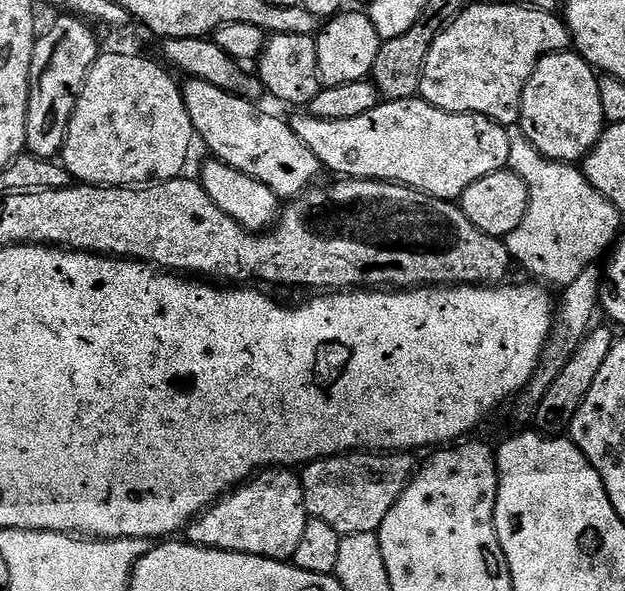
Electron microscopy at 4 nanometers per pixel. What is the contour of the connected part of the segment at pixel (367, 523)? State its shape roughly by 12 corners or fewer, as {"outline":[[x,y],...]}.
{"outline":[[411,453],[306,464],[308,516],[378,532],[417,470]]}

